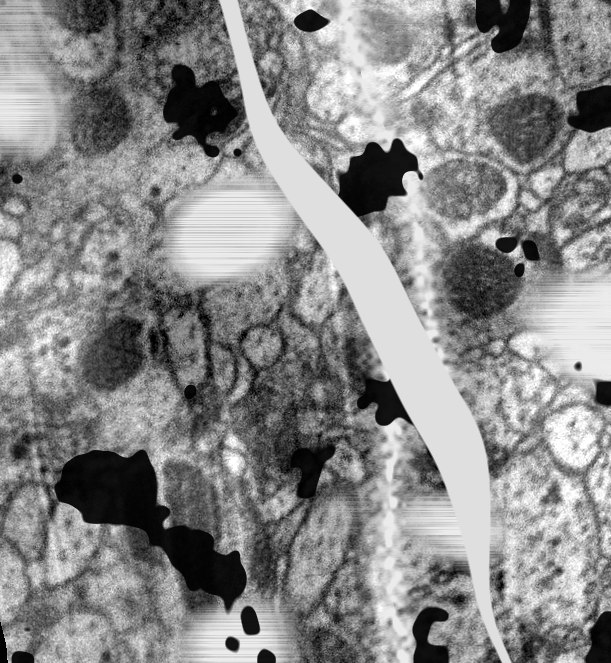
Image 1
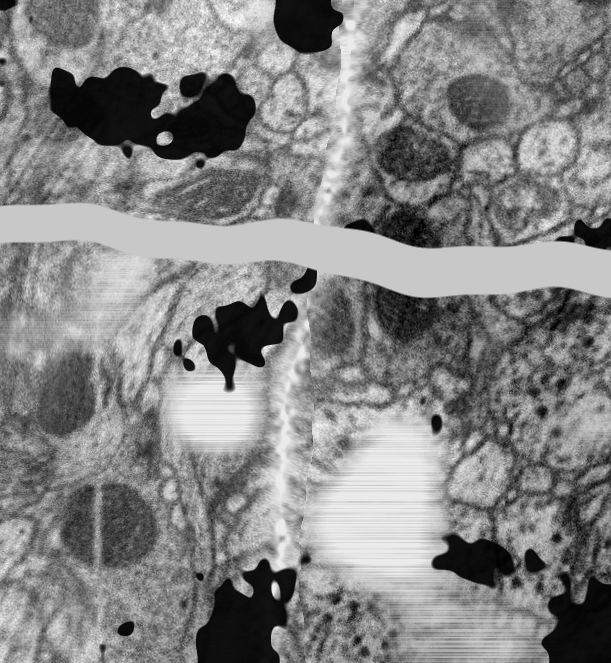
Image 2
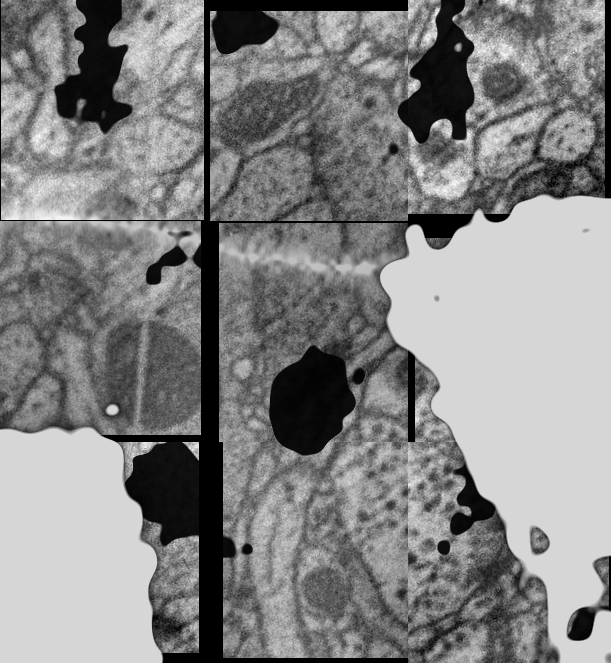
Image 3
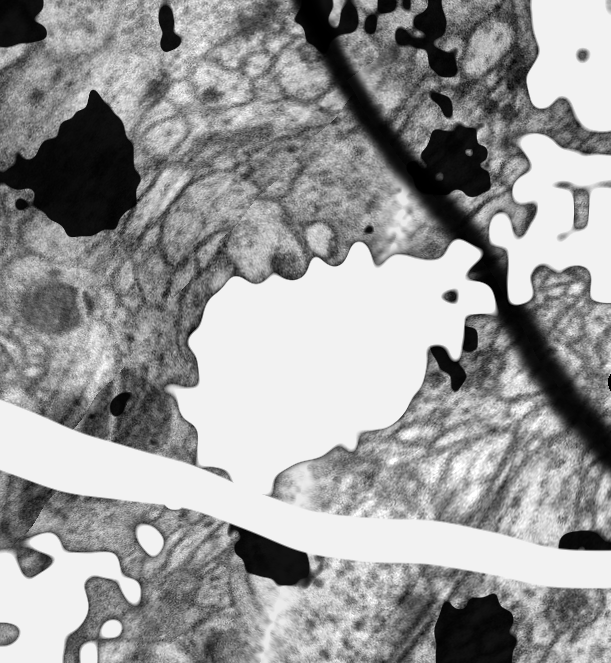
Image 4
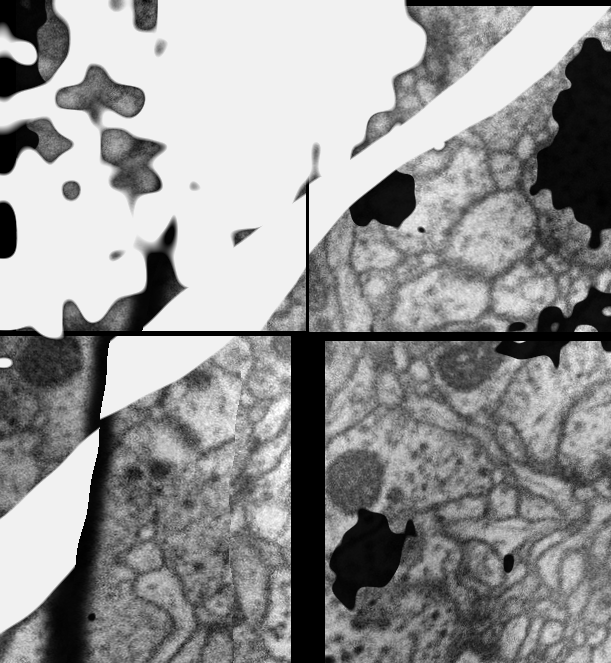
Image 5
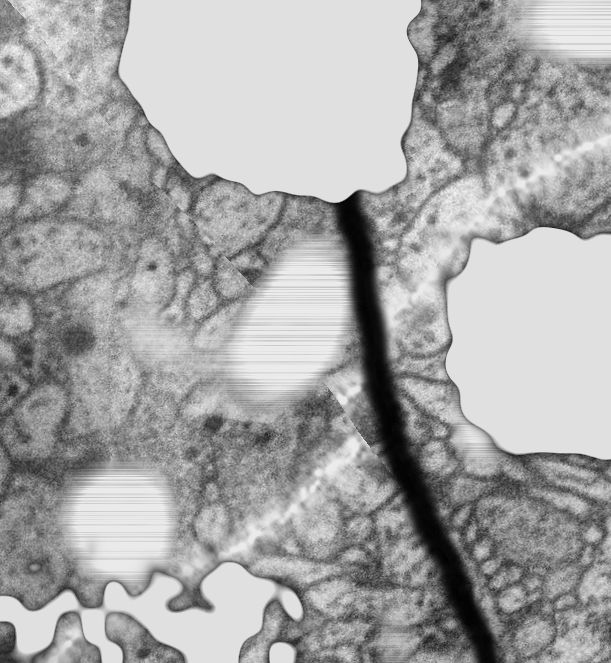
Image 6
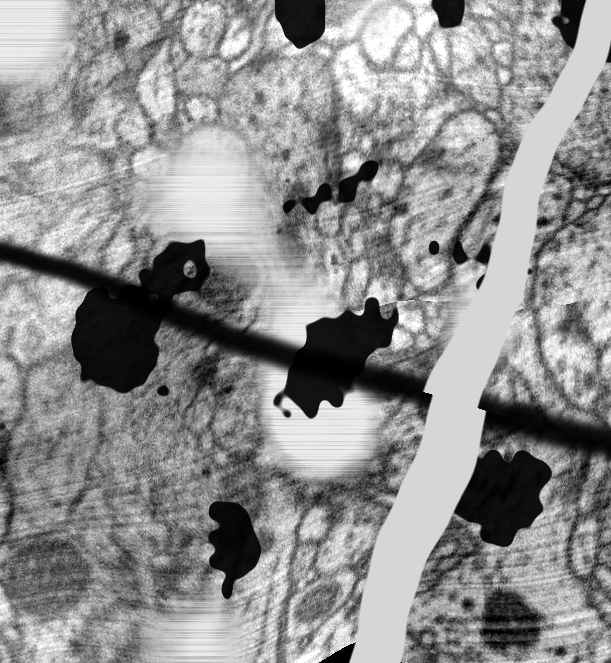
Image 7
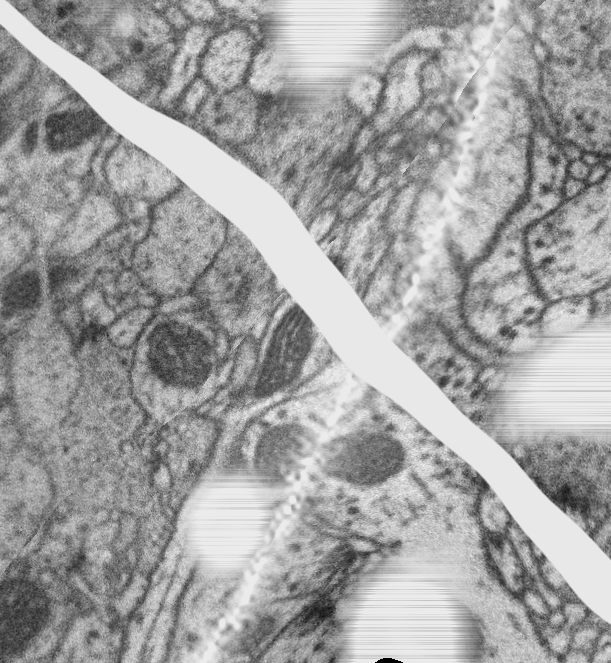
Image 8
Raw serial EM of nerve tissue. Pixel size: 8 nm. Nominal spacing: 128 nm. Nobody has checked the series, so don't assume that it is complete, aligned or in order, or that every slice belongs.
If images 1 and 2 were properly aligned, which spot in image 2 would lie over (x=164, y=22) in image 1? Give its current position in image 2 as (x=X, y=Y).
(x=140, y=39)

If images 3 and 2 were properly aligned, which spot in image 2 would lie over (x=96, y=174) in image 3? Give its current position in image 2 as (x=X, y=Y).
(x=44, y=328)

